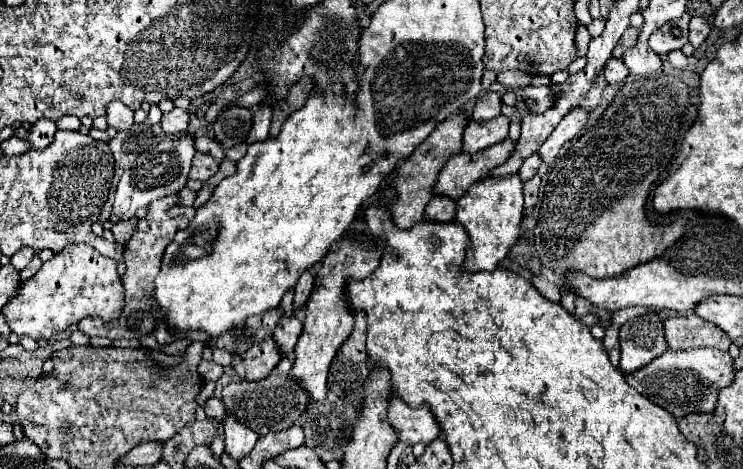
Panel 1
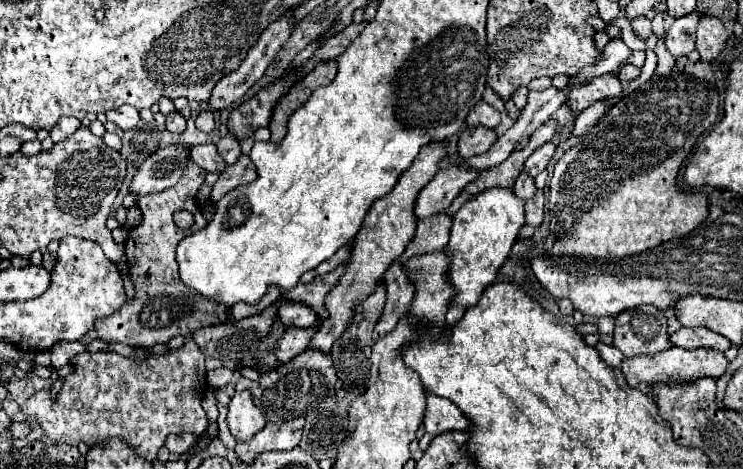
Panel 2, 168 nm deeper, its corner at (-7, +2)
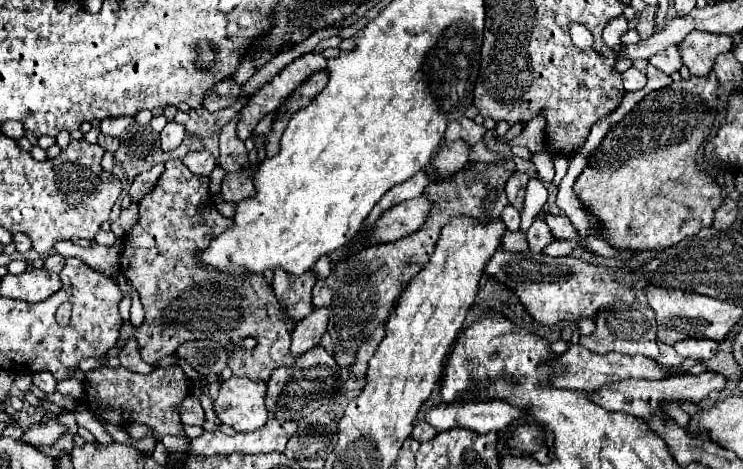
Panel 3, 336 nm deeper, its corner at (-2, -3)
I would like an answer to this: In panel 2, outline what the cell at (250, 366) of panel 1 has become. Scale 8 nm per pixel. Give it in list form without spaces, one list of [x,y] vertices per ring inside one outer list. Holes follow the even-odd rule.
[[[287,328],[273,348],[273,354],[275,354],[277,362],[285,364],[293,356],[305,352],[313,334],[315,334],[315,328]]]

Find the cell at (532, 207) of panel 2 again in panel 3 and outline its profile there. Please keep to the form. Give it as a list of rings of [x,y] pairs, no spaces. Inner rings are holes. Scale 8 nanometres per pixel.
[[[538,215],[538,217],[534,219],[534,223],[530,225],[530,229],[528,229],[528,233],[526,233],[526,241],[528,241],[528,247],[530,247],[530,251],[532,251],[534,255],[544,253],[544,249],[554,241],[548,225],[544,223],[544,219],[542,219],[540,215]]]

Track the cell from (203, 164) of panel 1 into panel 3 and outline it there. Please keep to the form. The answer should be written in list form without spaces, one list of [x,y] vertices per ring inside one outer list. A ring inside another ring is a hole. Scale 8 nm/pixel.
[[[202,149],[202,151],[194,151],[194,153],[188,153],[188,155],[182,159],[182,163],[188,165],[190,171],[196,173],[196,175],[210,175],[212,169],[216,167],[212,153],[206,151],[206,149]]]

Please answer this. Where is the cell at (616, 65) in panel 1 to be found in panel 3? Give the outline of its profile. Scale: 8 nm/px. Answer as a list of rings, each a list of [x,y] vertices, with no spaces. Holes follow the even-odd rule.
[[[630,67],[628,71],[622,73],[622,81],[624,81],[626,91],[638,91],[646,85],[646,75],[640,73],[636,67]]]

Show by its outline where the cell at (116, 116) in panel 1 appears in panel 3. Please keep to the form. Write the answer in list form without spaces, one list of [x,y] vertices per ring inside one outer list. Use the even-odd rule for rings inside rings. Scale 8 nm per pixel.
[[[122,115],[122,117],[108,117],[108,119],[102,121],[100,131],[106,133],[106,135],[112,135],[112,137],[120,137],[120,133],[122,133],[132,121],[134,121],[134,117],[126,117],[126,115]]]

